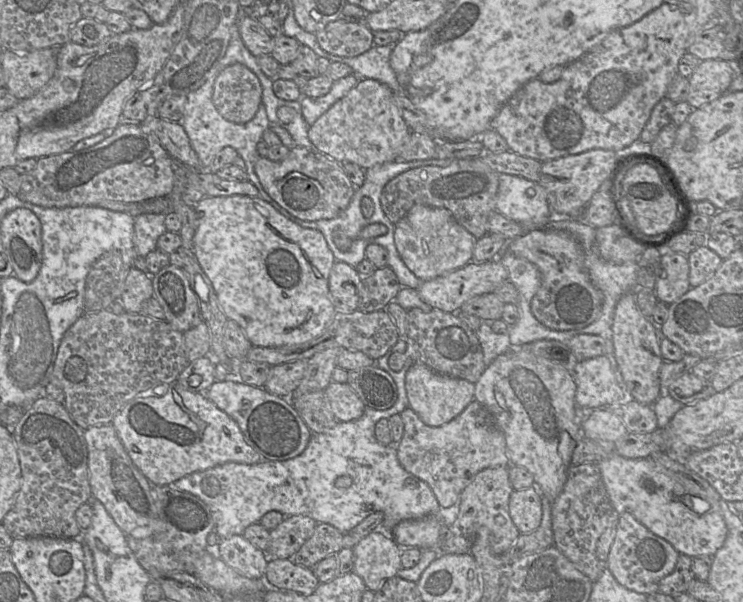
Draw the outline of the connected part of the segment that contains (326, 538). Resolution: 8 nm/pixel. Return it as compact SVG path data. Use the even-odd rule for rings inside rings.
M317 523L313 535L289 560L312 569L318 562L343 549L344 534L326 523Z

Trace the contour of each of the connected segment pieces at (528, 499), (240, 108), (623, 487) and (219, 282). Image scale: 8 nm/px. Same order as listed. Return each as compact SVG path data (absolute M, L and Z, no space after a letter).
M534 486L514 490L509 500L510 517L520 533L531 533L540 527L542 495Z
M235 63L216 76L212 102L224 119L245 124L254 118L262 104L262 86L250 69Z
M613 455L598 462L597 465L610 502L617 513L619 515L625 512L630 513L650 532L669 542L680 554L685 554L691 558L713 556L723 545L727 536L727 527L718 502L705 500L710 506L709 510L703 515L696 514L681 501L681 497L686 495L683 486L663 473L662 468L650 458L629 459L620 455Z
M247 195L204 197L195 206L197 228L193 238L193 253L209 278L218 303L226 318L236 322L255 347L282 347L300 345L319 337L336 312L329 292L329 275L336 259L327 245L324 235L317 229L303 228L281 215L269 203Z

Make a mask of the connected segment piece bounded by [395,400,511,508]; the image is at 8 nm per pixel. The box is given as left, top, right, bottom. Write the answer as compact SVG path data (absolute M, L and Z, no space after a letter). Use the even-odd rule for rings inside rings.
M473 400L456 418L440 427L426 425L410 407L400 416L404 423L404 434L401 441L395 444L399 462L406 471L430 486L443 508L458 504L461 493L480 471L511 465L503 432L486 407L476 400Z

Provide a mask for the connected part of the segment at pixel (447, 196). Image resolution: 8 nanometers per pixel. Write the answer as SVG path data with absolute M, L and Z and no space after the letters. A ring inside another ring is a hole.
M480 157L453 159L446 167L420 166L397 175L385 185L380 197L381 207L393 224L415 205L445 208L460 225L480 239L487 234L490 214L496 211L499 175Z

